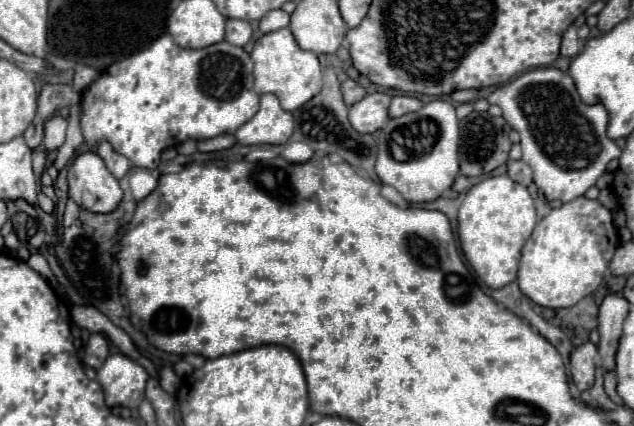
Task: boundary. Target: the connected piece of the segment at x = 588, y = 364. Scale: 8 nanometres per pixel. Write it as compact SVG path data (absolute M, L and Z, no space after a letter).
M591 341L579 345L579 347L571 353L569 369L571 369L573 383L577 385L579 391L591 389L591 385L593 385L593 381L595 381L595 363L593 363L595 353L597 353L597 347L595 347Z

